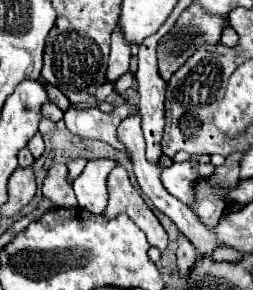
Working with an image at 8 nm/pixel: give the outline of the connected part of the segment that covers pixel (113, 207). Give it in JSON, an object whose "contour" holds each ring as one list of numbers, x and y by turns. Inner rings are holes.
{"contour":[[112,169,108,175,108,209,106,215,116,217,120,213,126,213,148,237,148,243,152,247,158,247,160,251,166,249,168,245,168,235,152,209,146,205,142,195,134,189,130,183,130,177,126,169]]}

